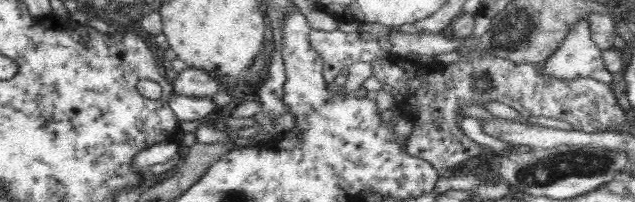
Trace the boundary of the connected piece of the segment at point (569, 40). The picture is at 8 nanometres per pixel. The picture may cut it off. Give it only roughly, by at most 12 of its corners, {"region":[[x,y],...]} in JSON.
{"region":[[580,18],[542,73],[610,84],[603,50]]}

